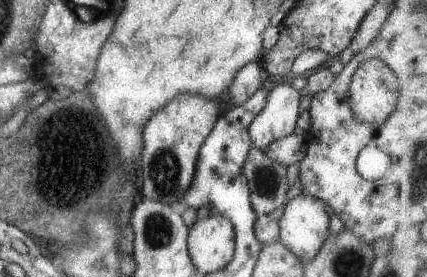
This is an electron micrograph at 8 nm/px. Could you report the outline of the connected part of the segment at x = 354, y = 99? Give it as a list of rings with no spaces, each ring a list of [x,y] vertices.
[[[366,59],[353,72],[347,93],[352,114],[365,124],[371,123],[377,126],[379,122],[387,120],[393,112],[393,108],[396,108],[403,92],[399,78],[395,77],[395,74],[383,62],[376,59]]]

